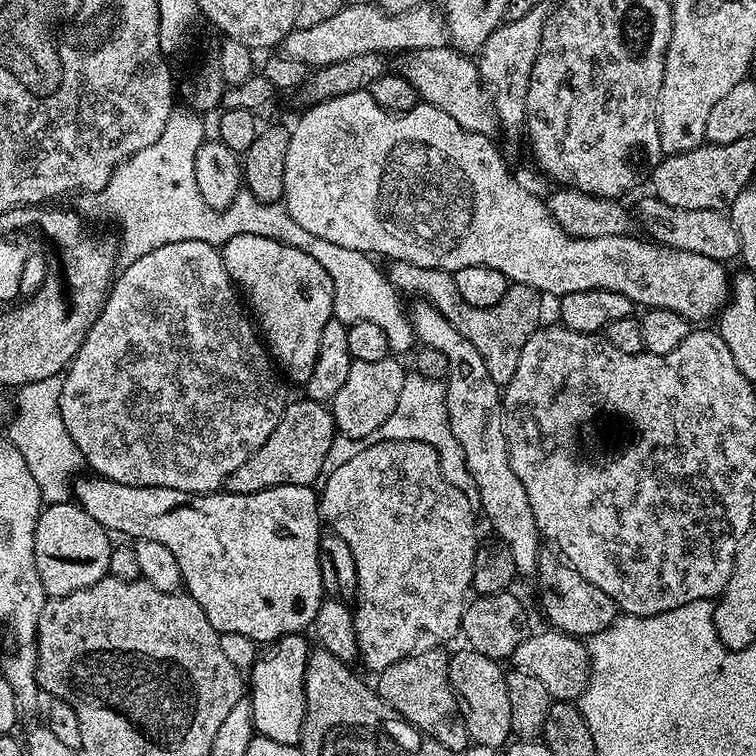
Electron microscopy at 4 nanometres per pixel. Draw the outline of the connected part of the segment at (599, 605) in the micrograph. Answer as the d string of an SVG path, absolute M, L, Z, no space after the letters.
M541 547L534 573L535 580L540 586L540 608L544 611L545 618L552 623L549 625L557 632L564 632L567 636L587 638L606 630L617 618L618 609L614 598L610 598L610 594L602 594L602 590L598 590L594 582L586 582L586 578L582 578L582 574L578 574L578 570L574 570L574 566L570 566L568 561L551 547Z

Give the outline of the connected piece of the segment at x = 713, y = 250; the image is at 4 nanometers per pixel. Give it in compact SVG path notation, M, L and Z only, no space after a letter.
M651 194L645 195L646 198L640 204L640 216L638 212L638 220L644 223L644 228L649 237L655 243L665 248L677 248L678 250L686 250L690 254L706 254L706 258L714 258L721 262L729 262L728 260L736 260L740 255L740 238L738 230L734 226L731 215L724 210L682 210L682 206L666 206L666 202L662 202L656 196Z

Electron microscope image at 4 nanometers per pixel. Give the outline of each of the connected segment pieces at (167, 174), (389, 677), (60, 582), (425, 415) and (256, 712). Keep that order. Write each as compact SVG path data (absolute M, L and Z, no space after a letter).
M173 110L170 118L166 122L166 130L162 130L162 134L158 138L158 142L154 142L154 146L146 146L146 150L138 150L138 154L129 156L127 160L120 163L114 170L114 174L110 178L110 182L100 192L92 195L84 194L79 197L80 205L79 211L85 217L101 216L104 220L113 220L114 223L120 227L120 240L118 239L118 260L121 265L133 264L138 258L142 258L142 254L150 254L150 250L158 250L158 246L166 246L170 242L186 242L187 240L201 240L207 244L214 244L223 246L223 244L230 238L234 238L238 234L258 234L262 238L274 238L274 242L282 242L286 246L294 246L298 250L302 250L302 254L310 254L310 258L314 258L321 264L322 270L326 270L326 274L330 274L330 282L334 282L334 306L332 307L332 314L335 319L340 320L343 324L357 324L358 322L374 322L377 326L382 326L382 330L386 330L386 338L390 342L392 352L411 353L414 348L414 337L412 334L412 323L408 321L408 316L404 306L400 306L401 297L398 295L392 284L389 283L387 275L379 268L377 261L373 259L367 252L359 252L358 250L346 250L346 246L334 246L334 242L326 242L326 238L317 238L316 235L310 234L304 227L298 226L298 222L294 222L294 218L290 218L288 209L284 207L283 203L277 202L274 204L263 204L258 198L254 198L254 194L250 194L247 190L241 192L234 198L234 202L222 212L215 212L210 206L206 206L206 201L202 198L202 194L198 194L198 178L194 178L194 158L198 154L201 144L206 139L204 133L204 124L199 120L201 118L195 111L187 110L188 112L180 112L180 110Z
M421 647L412 655L394 662L394 666L383 668L375 677L374 687L401 720L413 724L419 732L446 746L453 754L462 754L470 747L470 741L460 707L454 698L454 690L450 686L449 653L440 649L443 647L432 647L436 648Z
M75 502L47 505L41 511L34 530L34 562L38 570L38 578L42 578L42 586L49 597L74 594L74 590L82 590L86 586L94 586L102 577L108 575L110 554L114 547L113 537L107 528L103 528L86 510L82 510Z
M415 374L405 375L398 394L398 406L394 406L394 412L386 418L386 422L383 422L376 430L364 437L354 438L338 434L334 442L331 443L329 453L326 454L322 474L327 476L333 473L344 463L350 462L361 451L367 450L368 447L376 446L380 442L413 440L414 442L426 442L430 446L434 446L434 450L440 459L442 474L446 478L446 482L457 483L456 464L457 468L463 465L464 451L462 446L458 446L458 438L454 438L454 430L450 430L448 411L446 410L447 389L448 386L445 381L422 378Z
M297 634L295 636L284 636L280 640L273 640L257 655L254 666L250 670L252 721L259 735L274 738L274 742L299 745L300 736L304 733L304 719L306 718L304 679L306 678L306 662L310 651L310 640L308 644L306 637L307 635Z

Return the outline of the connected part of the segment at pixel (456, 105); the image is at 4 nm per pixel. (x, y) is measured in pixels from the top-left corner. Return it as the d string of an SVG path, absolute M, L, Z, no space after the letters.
M451 46L443 48L423 48L403 53L404 65L398 68L399 75L404 77L410 86L414 86L417 97L423 103L433 104L438 110L446 110L462 130L477 132L483 136L495 137L498 132L496 111L488 89L480 81L480 70L477 61Z

